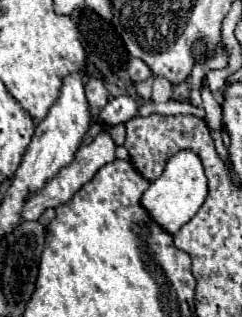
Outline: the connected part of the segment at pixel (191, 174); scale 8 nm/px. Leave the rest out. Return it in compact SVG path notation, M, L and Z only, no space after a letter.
M184 149L166 161L162 175L156 181L152 181L148 191L142 195L142 205L148 209L150 217L156 223L160 223L168 233L176 233L184 223L188 223L198 213L198 209L206 201L206 195L208 179L202 167L202 159L194 151Z

